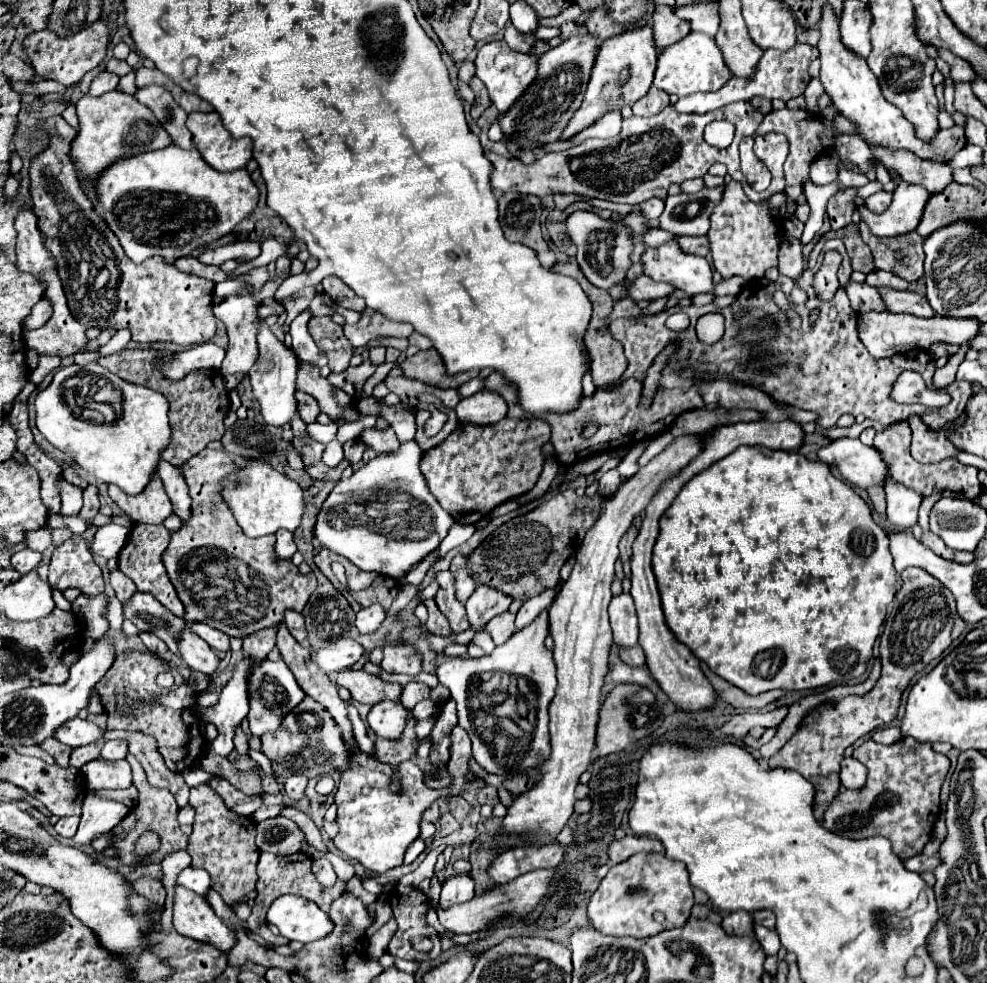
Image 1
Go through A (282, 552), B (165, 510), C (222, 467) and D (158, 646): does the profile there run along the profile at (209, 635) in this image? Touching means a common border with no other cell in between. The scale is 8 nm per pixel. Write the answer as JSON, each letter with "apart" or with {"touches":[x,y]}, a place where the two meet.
{"A":"apart","B":"apart","C":{"touches":[210,626]},"D":"apart"}

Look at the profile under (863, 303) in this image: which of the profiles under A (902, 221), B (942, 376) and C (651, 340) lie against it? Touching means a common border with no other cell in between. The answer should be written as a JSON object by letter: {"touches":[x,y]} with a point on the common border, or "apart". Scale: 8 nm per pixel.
{"A":"apart","B":"apart","C":{"touches":[849,298]}}

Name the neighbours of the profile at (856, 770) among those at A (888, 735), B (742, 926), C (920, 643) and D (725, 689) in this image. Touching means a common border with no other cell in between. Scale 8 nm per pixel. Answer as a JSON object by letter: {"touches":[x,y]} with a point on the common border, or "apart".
{"A":"apart","B":"apart","C":{"touches":[840,770]},"D":"apart"}

